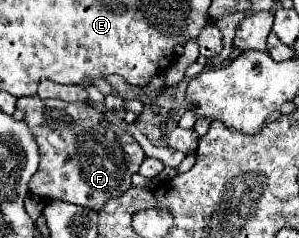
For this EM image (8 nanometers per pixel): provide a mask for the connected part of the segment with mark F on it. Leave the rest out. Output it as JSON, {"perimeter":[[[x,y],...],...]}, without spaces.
{"perimeter":[[[20,97],[18,109],[26,111],[26,125],[34,131],[40,147],[40,167],[30,179],[30,191],[42,199],[62,199],[90,209],[102,209],[106,201],[120,197],[132,187],[130,177],[146,159],[130,131],[110,123],[90,103],[68,103],[62,99]]]}

